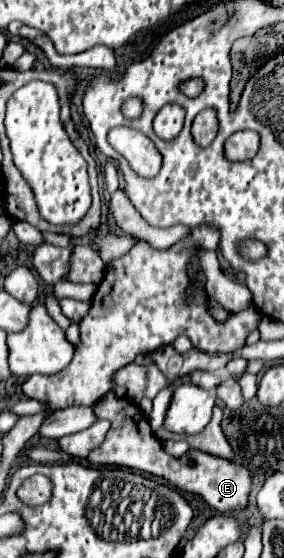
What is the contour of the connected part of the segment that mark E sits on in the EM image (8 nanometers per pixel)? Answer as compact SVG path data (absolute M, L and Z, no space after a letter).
M110 390L100 402L94 404L94 414L98 420L108 420L110 430L104 442L88 454L88 462L94 466L118 466L128 470L140 470L158 478L168 480L182 492L200 494L208 506L220 512L240 512L248 506L248 496L252 490L252 474L232 460L224 460L200 450L188 450L184 456L174 458L162 450L158 438L154 438L152 428L140 408L132 404L128 398L118 398L114 390Z

